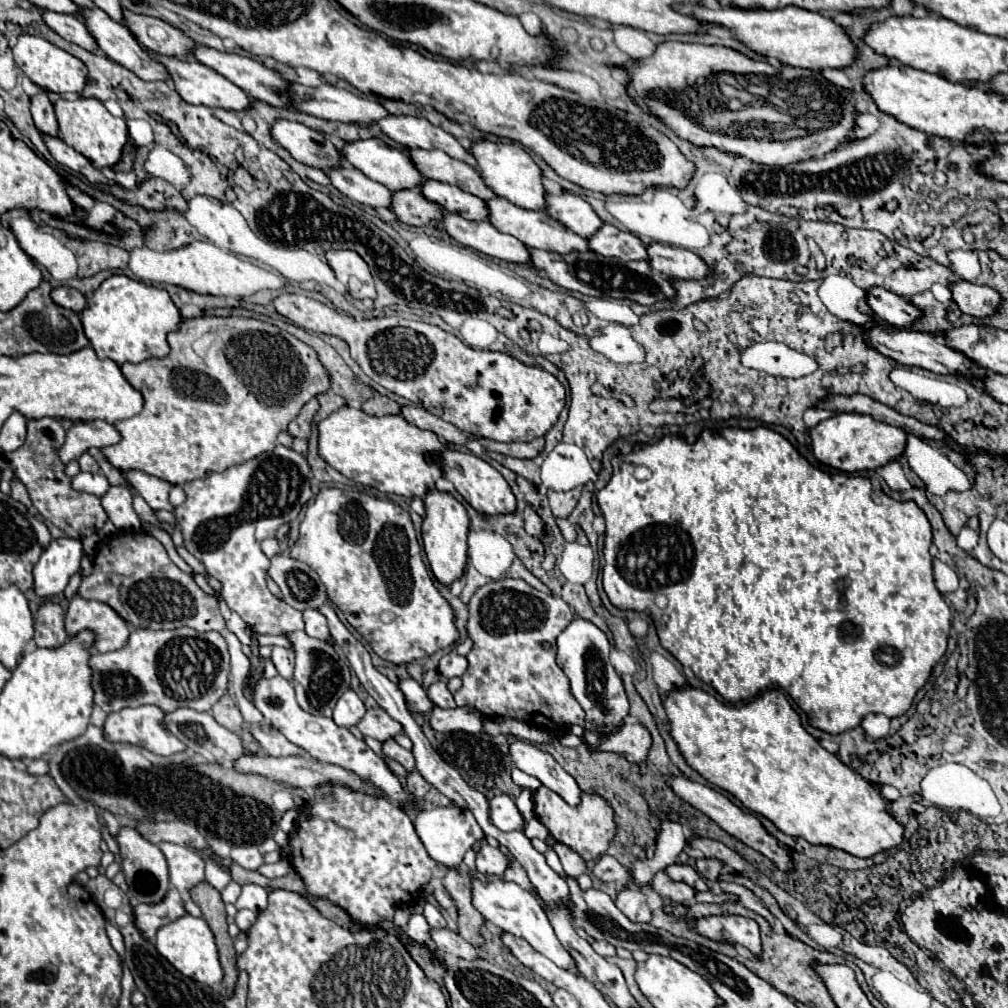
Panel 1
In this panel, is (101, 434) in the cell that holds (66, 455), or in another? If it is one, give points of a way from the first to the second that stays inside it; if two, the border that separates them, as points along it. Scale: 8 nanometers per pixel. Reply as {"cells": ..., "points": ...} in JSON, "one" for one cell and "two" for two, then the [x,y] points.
{"cells":"one","points":[[83,445]]}

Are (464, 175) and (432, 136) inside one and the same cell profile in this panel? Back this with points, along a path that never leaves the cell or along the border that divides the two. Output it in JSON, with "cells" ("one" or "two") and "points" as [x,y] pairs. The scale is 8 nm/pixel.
{"cells":"two","points":[[407,150],[415,148],[423,150],[439,149],[451,156],[451,158],[461,160],[461,162],[466,162],[469,166],[477,168]]}

